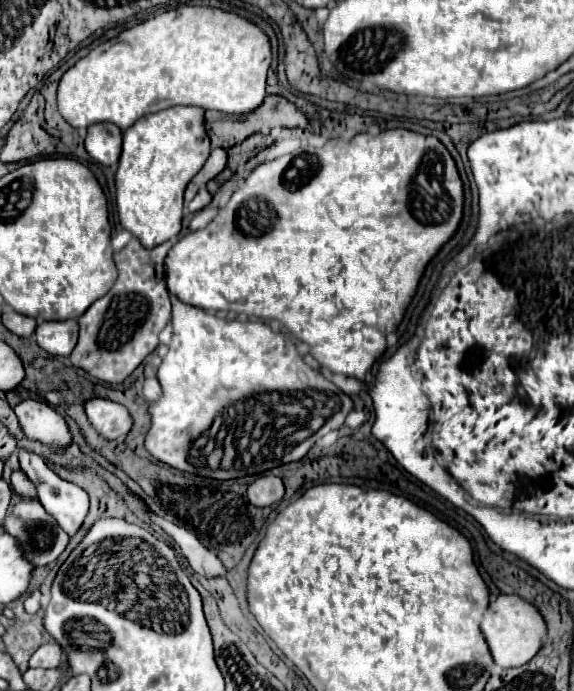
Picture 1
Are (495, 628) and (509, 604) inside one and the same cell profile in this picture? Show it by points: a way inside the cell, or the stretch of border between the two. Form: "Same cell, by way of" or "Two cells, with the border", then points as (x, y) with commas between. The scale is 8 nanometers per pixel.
Same cell, by way of (509, 620)

